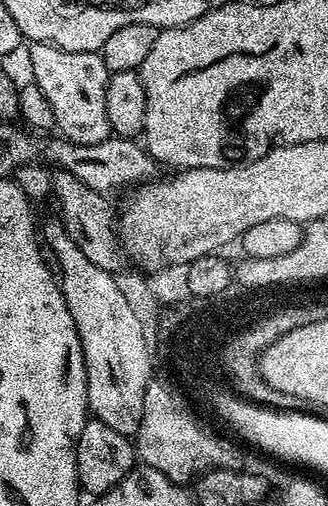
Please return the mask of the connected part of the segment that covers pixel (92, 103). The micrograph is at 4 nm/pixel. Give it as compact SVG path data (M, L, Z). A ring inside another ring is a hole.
M46 42L28 47L32 81L43 88L43 96L55 112L55 127L60 137L75 144L99 144L111 136L107 120L107 84L110 72L97 52L67 52Z

